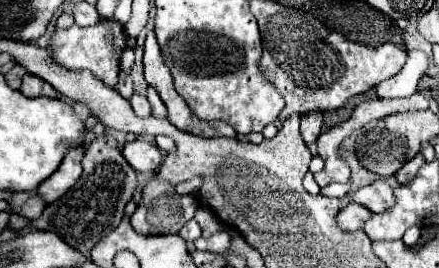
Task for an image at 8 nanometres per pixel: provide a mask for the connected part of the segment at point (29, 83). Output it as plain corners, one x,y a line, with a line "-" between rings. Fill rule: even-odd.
24,75
22,85
20,85
20,93
24,93
26,97
34,99
34,97
48,97
48,99
60,99
58,91
54,87
50,87
46,81
34,77
34,75

